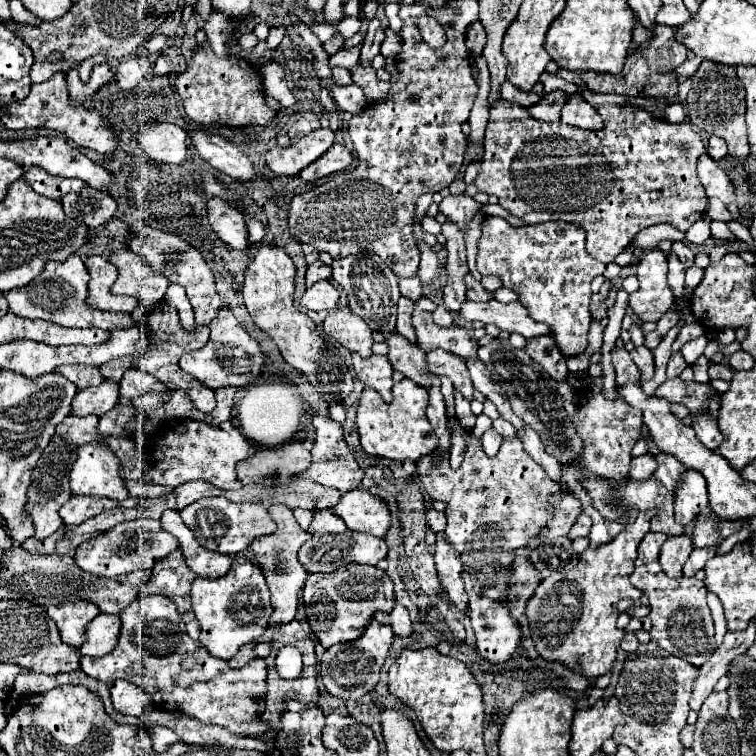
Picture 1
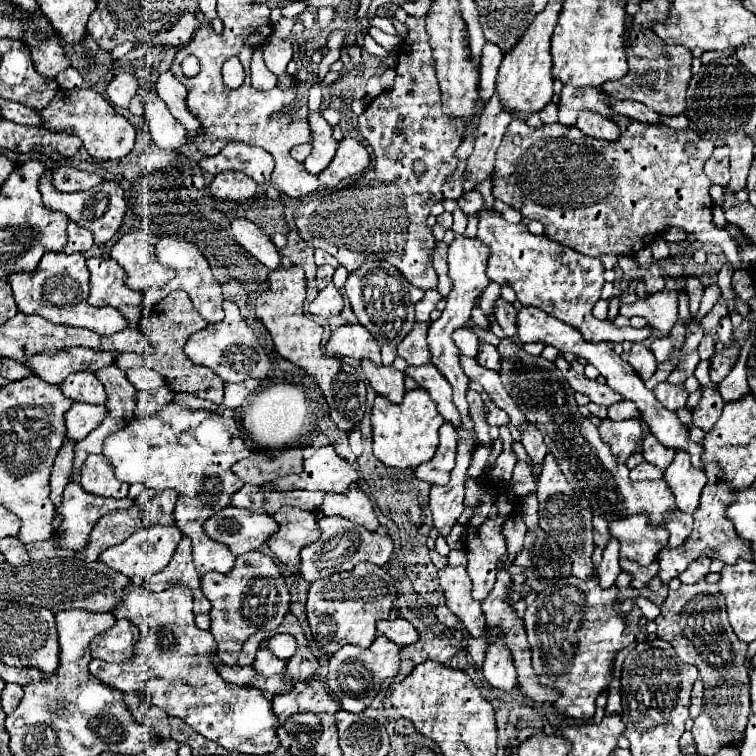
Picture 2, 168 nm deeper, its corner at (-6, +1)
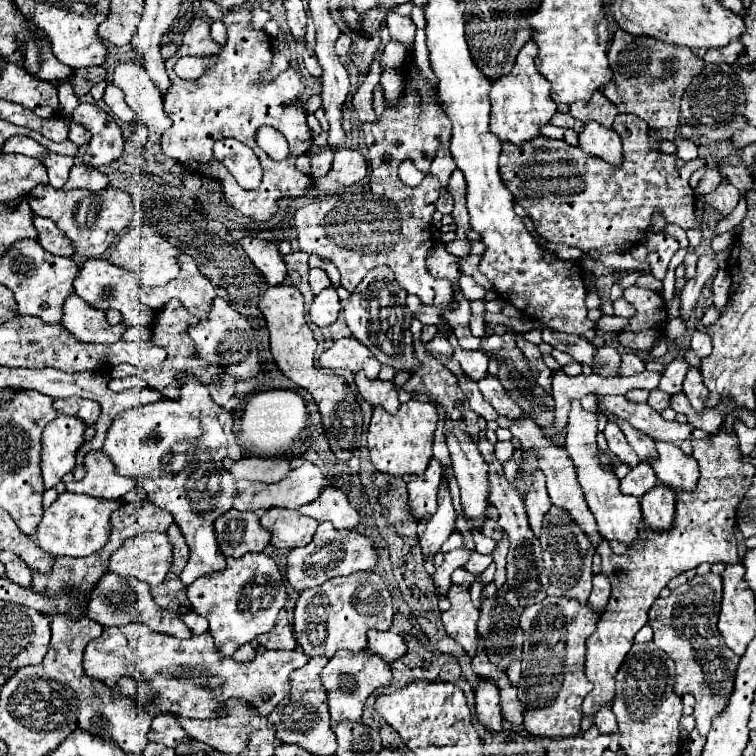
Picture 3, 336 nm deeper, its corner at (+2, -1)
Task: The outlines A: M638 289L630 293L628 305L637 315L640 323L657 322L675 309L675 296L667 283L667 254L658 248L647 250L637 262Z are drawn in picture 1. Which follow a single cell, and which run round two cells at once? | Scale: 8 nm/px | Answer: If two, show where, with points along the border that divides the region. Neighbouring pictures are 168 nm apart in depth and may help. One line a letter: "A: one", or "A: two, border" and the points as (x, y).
A: one

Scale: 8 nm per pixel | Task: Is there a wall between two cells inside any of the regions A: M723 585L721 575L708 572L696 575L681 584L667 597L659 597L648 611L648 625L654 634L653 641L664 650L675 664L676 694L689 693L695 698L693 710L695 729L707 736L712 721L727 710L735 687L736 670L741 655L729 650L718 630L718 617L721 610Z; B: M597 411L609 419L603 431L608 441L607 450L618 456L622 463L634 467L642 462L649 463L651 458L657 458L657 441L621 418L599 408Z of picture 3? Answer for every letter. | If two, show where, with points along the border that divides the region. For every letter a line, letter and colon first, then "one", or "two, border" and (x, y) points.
A: one
B: two, border (609, 420), (612, 419), (617, 424), (640, 462)

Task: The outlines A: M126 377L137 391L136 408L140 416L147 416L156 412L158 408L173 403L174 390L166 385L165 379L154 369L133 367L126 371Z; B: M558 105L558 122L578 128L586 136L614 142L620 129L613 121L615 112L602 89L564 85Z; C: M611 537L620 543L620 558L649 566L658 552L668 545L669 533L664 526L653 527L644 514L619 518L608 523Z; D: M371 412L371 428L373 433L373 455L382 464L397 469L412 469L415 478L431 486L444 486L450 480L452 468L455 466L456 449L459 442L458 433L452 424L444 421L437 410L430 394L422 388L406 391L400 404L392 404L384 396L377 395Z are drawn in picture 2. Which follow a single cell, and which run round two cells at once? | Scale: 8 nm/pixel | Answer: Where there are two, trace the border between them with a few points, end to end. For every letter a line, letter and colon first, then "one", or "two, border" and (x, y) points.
A: two, border (165, 385), (154, 389), (137, 391)
B: two, border (612, 119), (596, 111), (582, 109), (576, 117), (575, 126)
C: one
D: two, border (446, 422), (438, 430), (438, 443), (434, 454), (428, 461), (423, 461), (412, 470)

